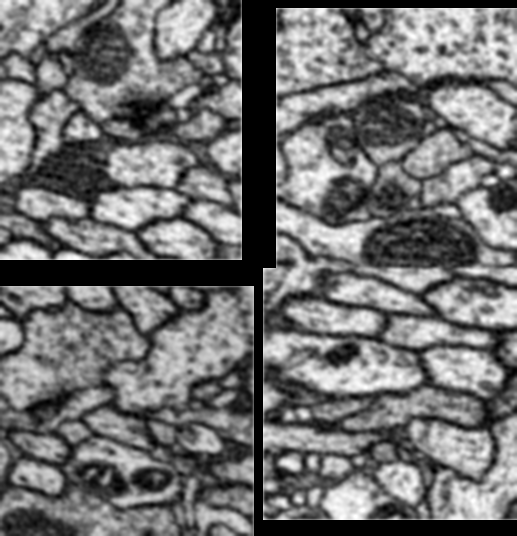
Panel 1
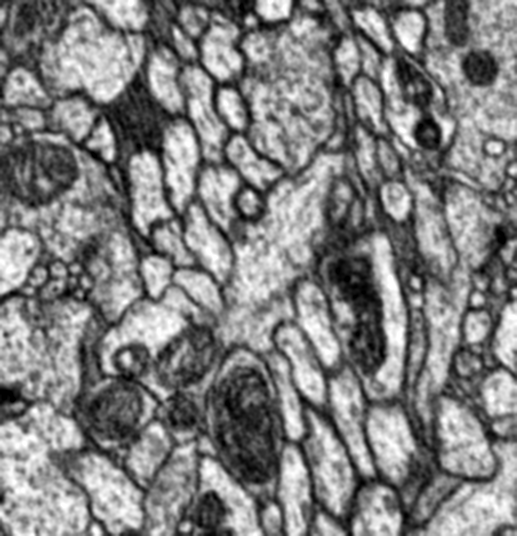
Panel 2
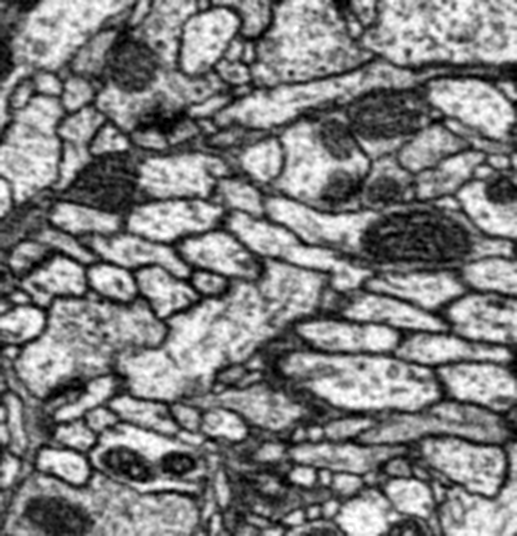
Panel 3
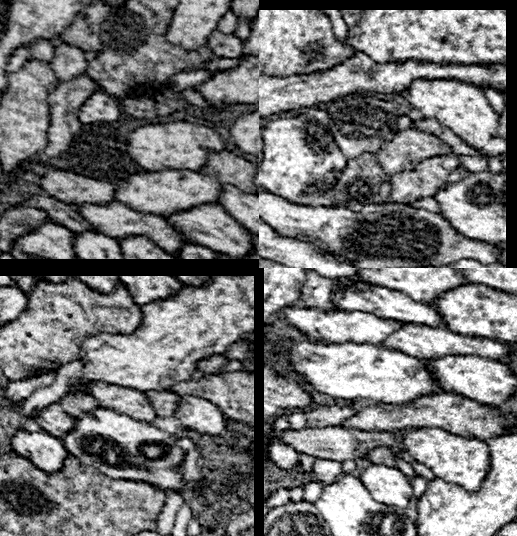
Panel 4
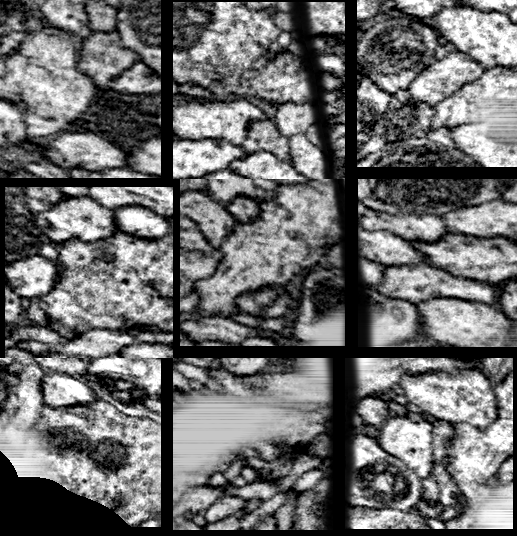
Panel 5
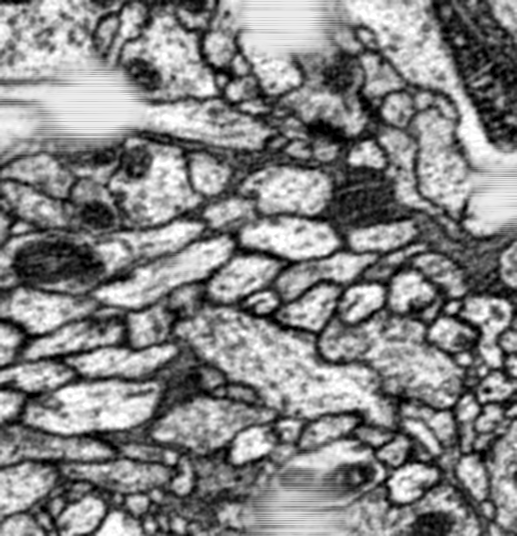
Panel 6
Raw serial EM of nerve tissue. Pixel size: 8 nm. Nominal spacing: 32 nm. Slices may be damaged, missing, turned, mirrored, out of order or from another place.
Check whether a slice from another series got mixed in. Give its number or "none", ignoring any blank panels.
none

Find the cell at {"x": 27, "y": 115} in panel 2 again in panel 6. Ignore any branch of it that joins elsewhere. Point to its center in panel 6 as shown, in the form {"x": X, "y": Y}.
{"x": 396, "y": 109}

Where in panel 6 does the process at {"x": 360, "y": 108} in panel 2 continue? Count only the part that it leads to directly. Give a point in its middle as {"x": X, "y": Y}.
{"x": 332, "y": 428}

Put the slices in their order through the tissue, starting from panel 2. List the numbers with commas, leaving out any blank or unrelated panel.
2, 5, 1, 3, 4, 6

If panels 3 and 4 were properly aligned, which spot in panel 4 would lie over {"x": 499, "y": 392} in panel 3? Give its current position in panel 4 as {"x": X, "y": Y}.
{"x": 483, "y": 384}

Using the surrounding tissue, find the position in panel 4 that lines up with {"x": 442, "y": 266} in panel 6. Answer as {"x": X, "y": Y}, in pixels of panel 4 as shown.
{"x": 22, "y": 221}

